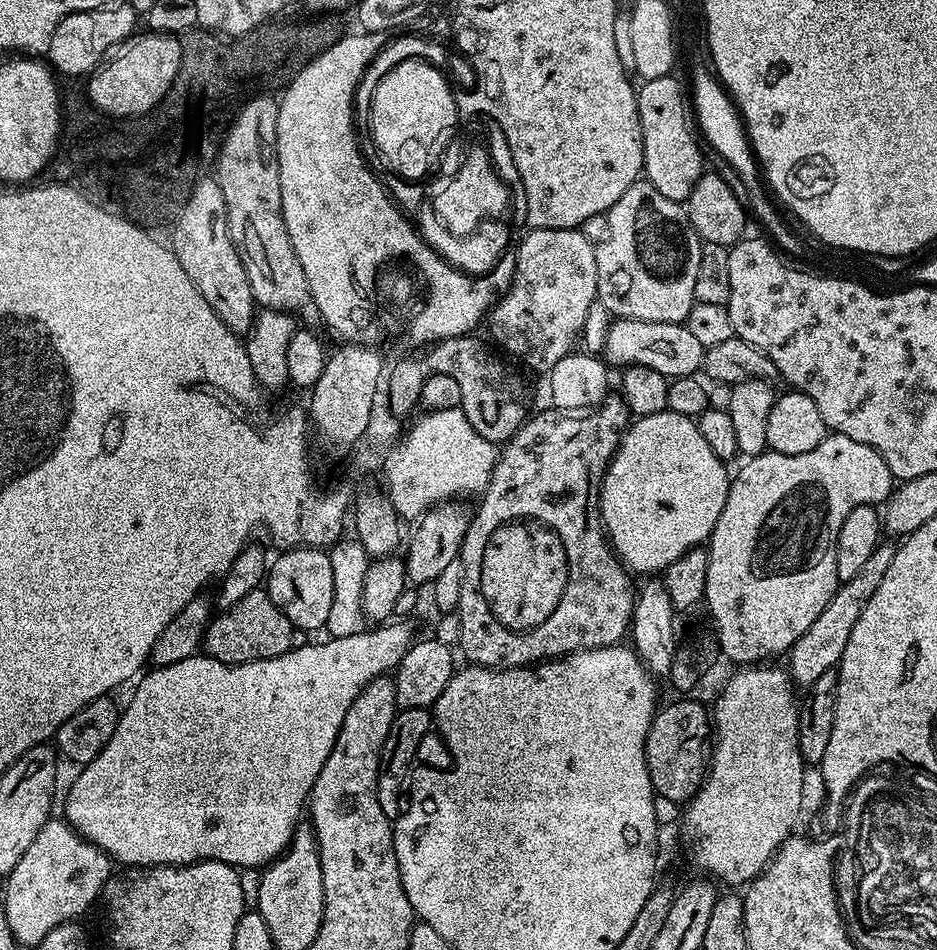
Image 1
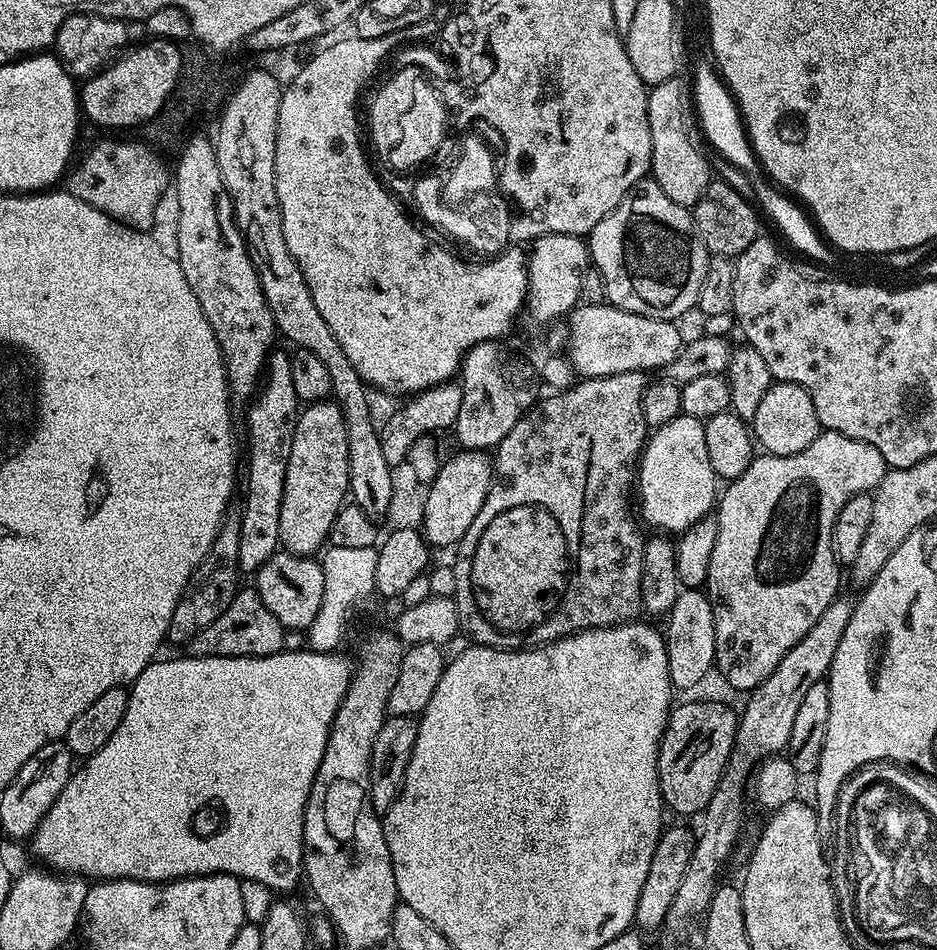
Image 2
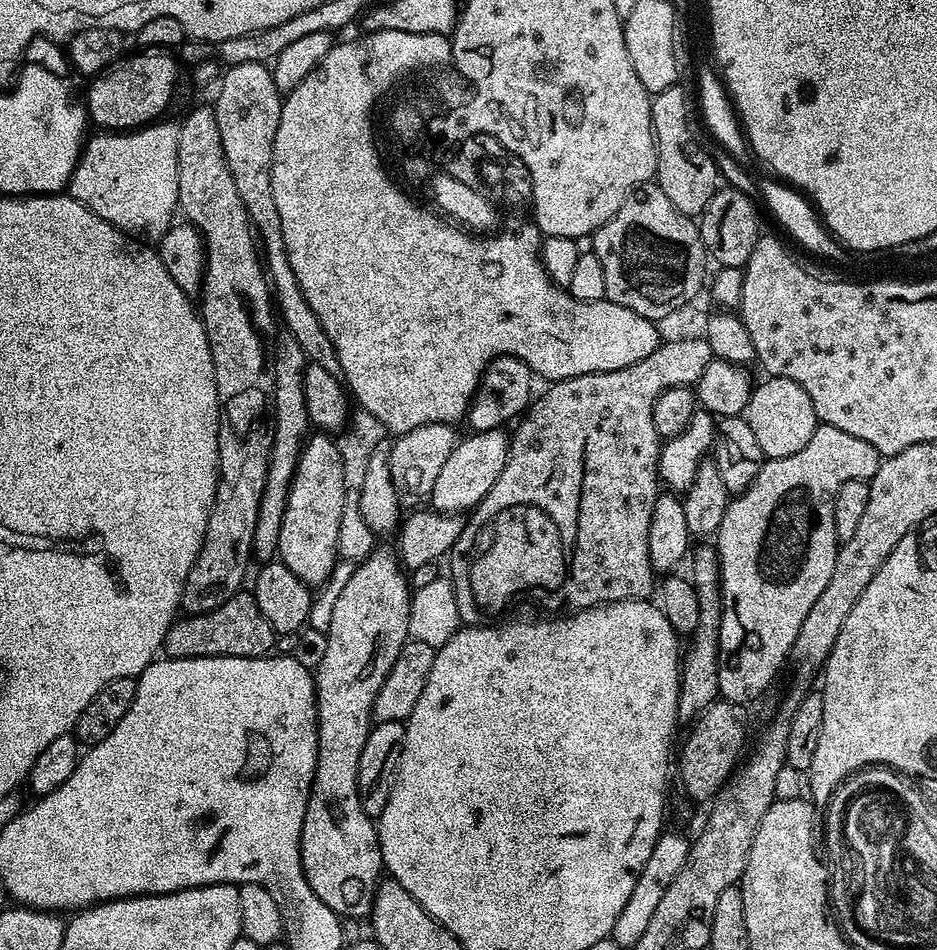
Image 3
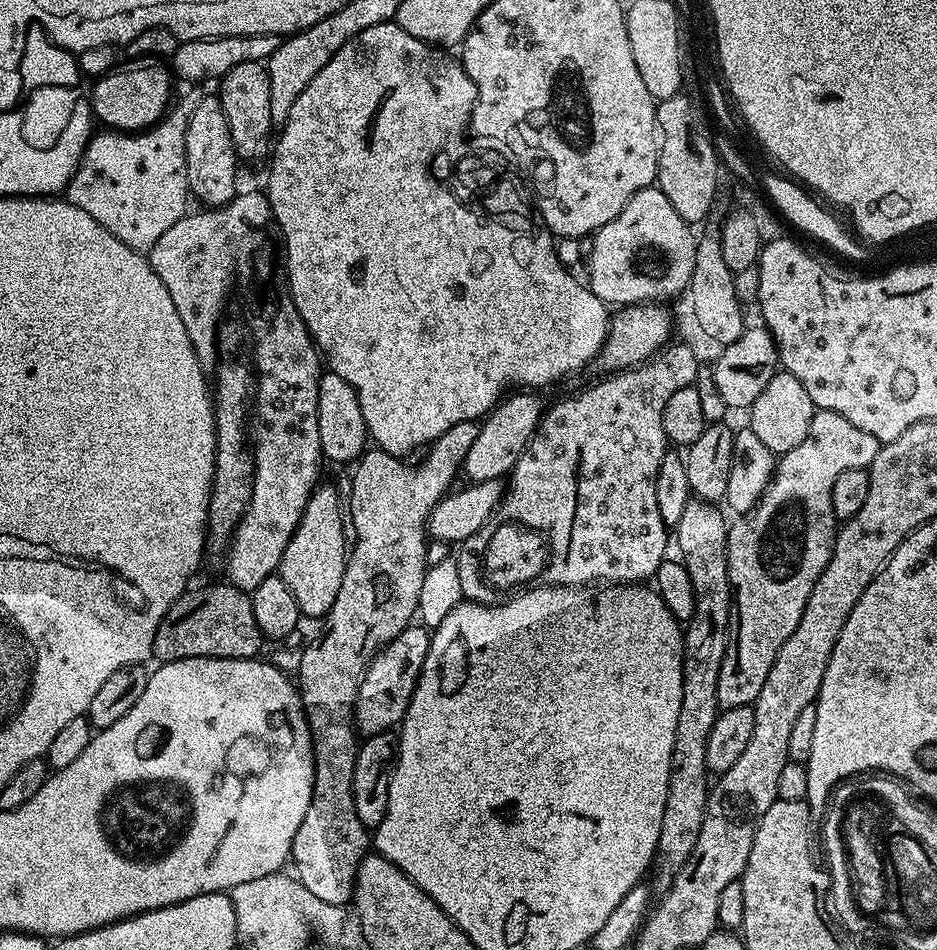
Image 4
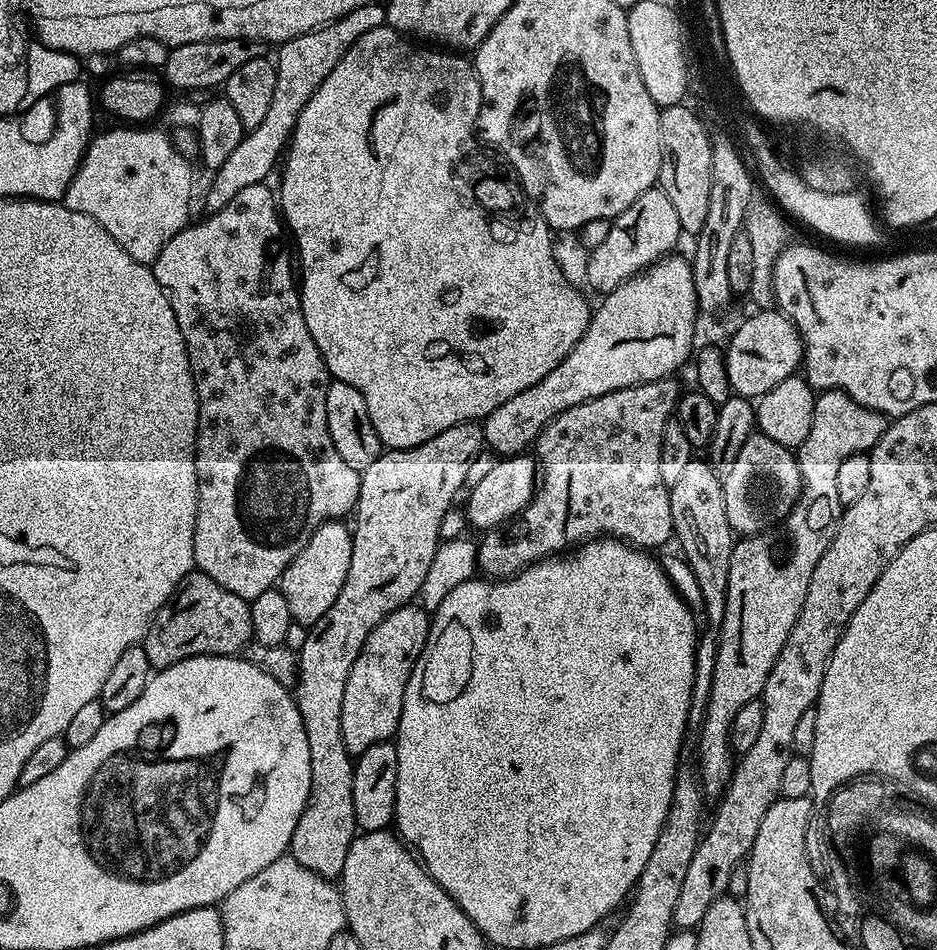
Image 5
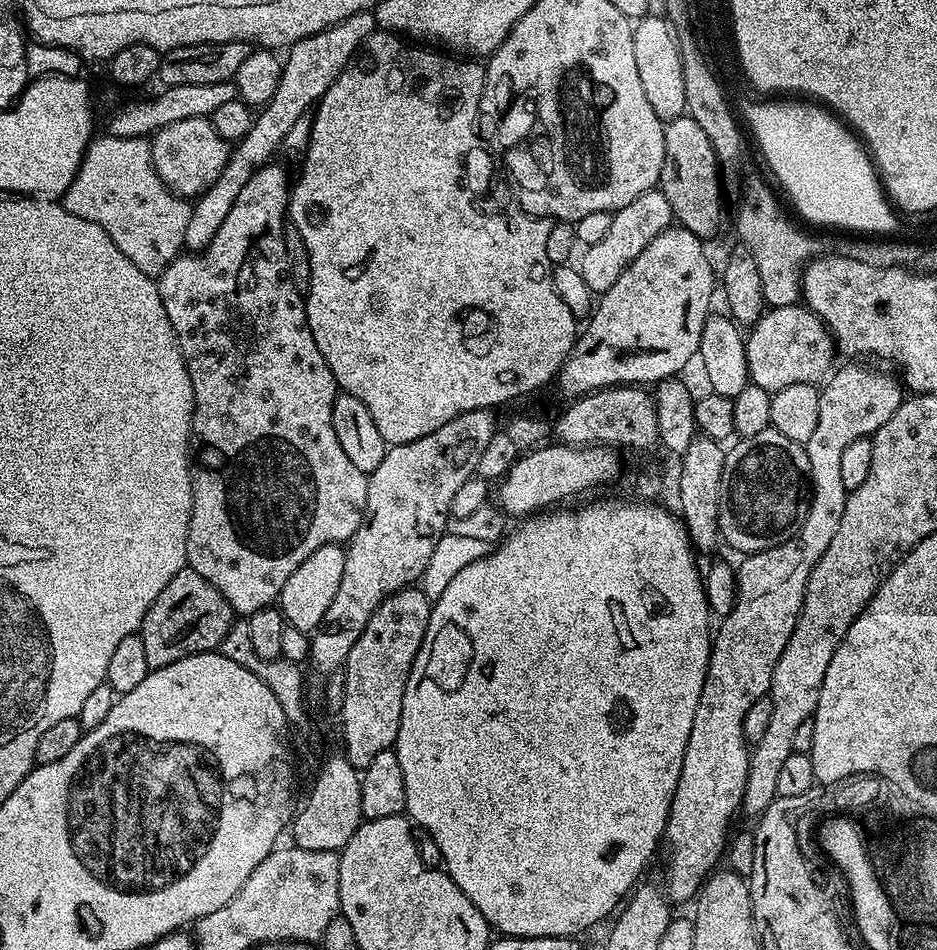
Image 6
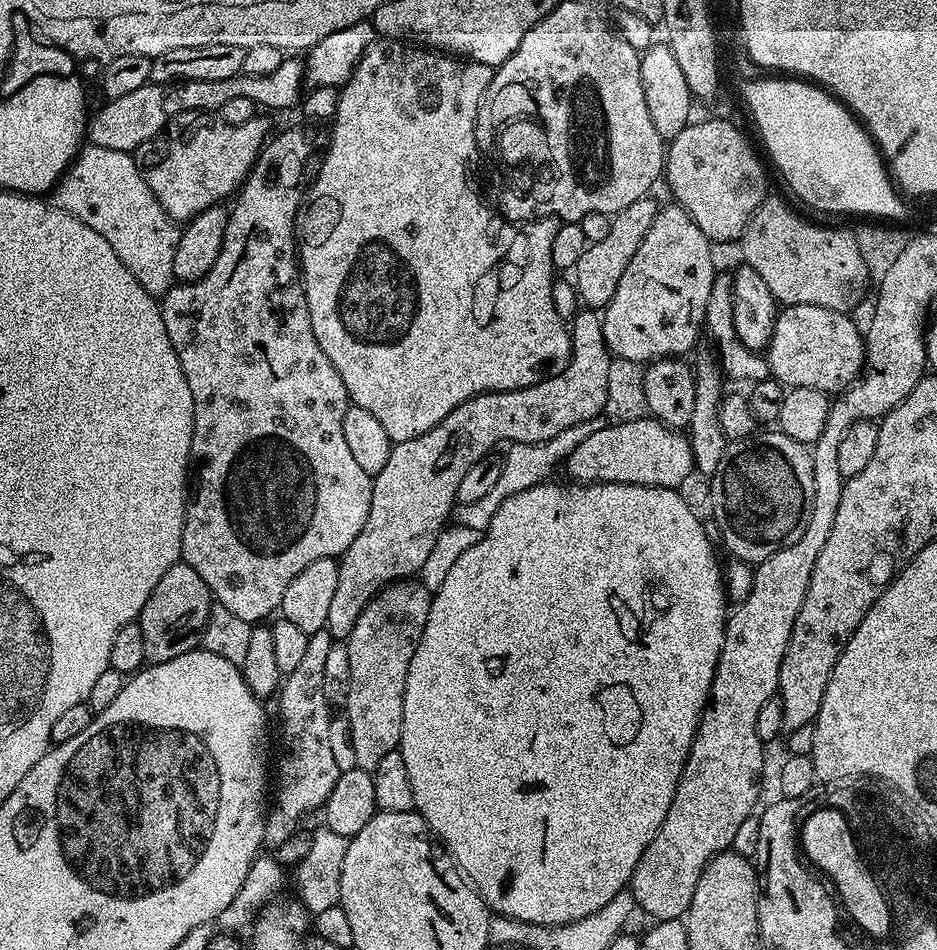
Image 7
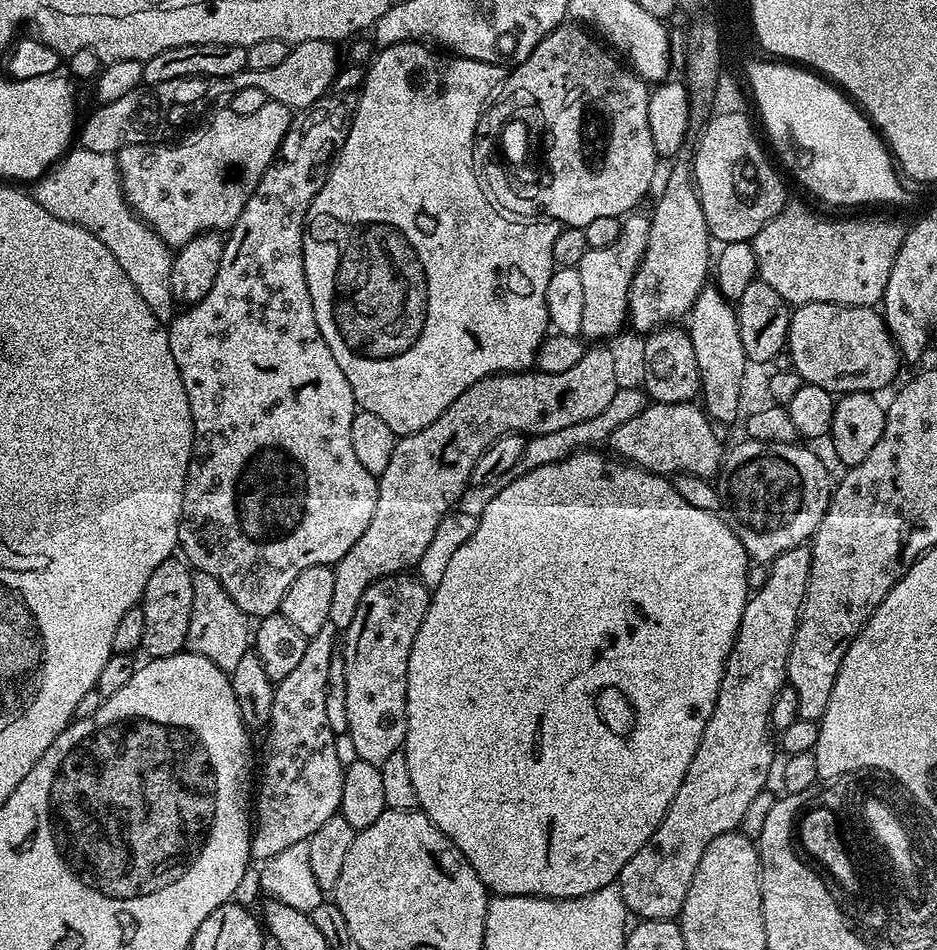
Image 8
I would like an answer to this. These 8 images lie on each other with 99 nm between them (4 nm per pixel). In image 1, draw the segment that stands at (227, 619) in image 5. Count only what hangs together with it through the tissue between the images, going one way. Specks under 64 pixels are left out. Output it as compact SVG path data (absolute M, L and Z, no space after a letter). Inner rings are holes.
M263 587L254 589L246 598L234 602L234 606L223 609L208 621L202 645L203 655L214 658L223 664L245 664L255 660L265 660L286 654L290 646L290 618L274 606Z

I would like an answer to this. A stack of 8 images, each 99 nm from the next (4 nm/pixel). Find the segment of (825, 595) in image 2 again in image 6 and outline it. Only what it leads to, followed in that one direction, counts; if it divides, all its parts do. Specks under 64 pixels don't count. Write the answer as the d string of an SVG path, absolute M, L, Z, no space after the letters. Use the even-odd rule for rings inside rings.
M848 362L845 368L837 367L823 381L818 398L818 426L808 439L808 470L810 473L810 499L808 513L794 538L774 546L770 550L749 552L738 564L736 571L736 601L728 616L719 621L720 629L715 629L712 642L712 653L708 659L706 682L702 682L702 698L698 698L698 710L694 710L694 726L690 726L690 742L682 762L682 774L674 790L672 809L664 827L662 856L664 852L664 880L662 887L669 901L691 901L700 891L709 874L721 863L730 840L728 827L732 824L732 815L741 811L748 777L748 758L750 745L744 738L742 724L746 722L746 713L758 698L768 695L774 666L794 634L798 614L806 594L806 582L810 582L812 568L826 554L826 546L838 534L838 522L842 522L842 510L848 501L849 492L842 486L840 476L840 459L850 442L858 442L863 436L871 438L879 428L890 422L894 410L906 398L905 389L895 375L883 376L872 368L863 368L860 362Z

